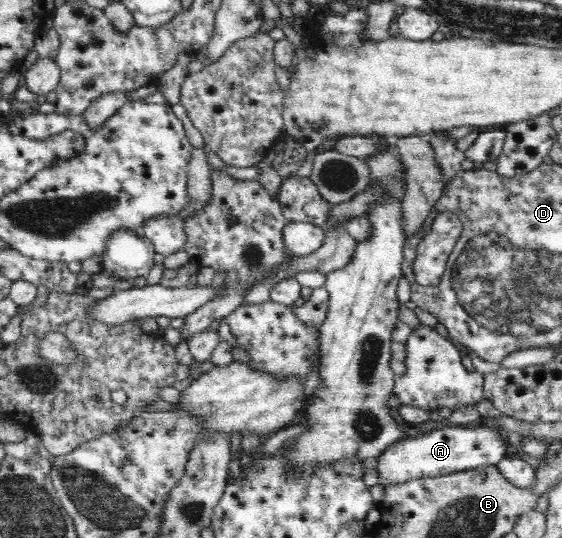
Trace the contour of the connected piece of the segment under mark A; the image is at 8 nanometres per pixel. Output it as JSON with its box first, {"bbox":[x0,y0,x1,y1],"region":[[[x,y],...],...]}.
{"bbox":[375,427,510,487],"region":[[[437,427],[437,431],[433,429],[425,430],[421,436],[417,436],[417,439],[401,439],[389,445],[387,449],[379,456],[376,457],[375,471],[378,475],[378,484],[381,487],[387,487],[387,485],[399,485],[400,482],[413,481],[415,478],[421,477],[439,477],[441,475],[447,475],[455,473],[455,471],[463,471],[464,469],[475,469],[482,465],[498,465],[498,463],[509,454],[510,451],[505,449],[503,441],[499,439],[500,435],[497,435],[500,431],[493,431],[487,429],[487,427],[479,427],[479,429],[455,429],[455,427]]]}

